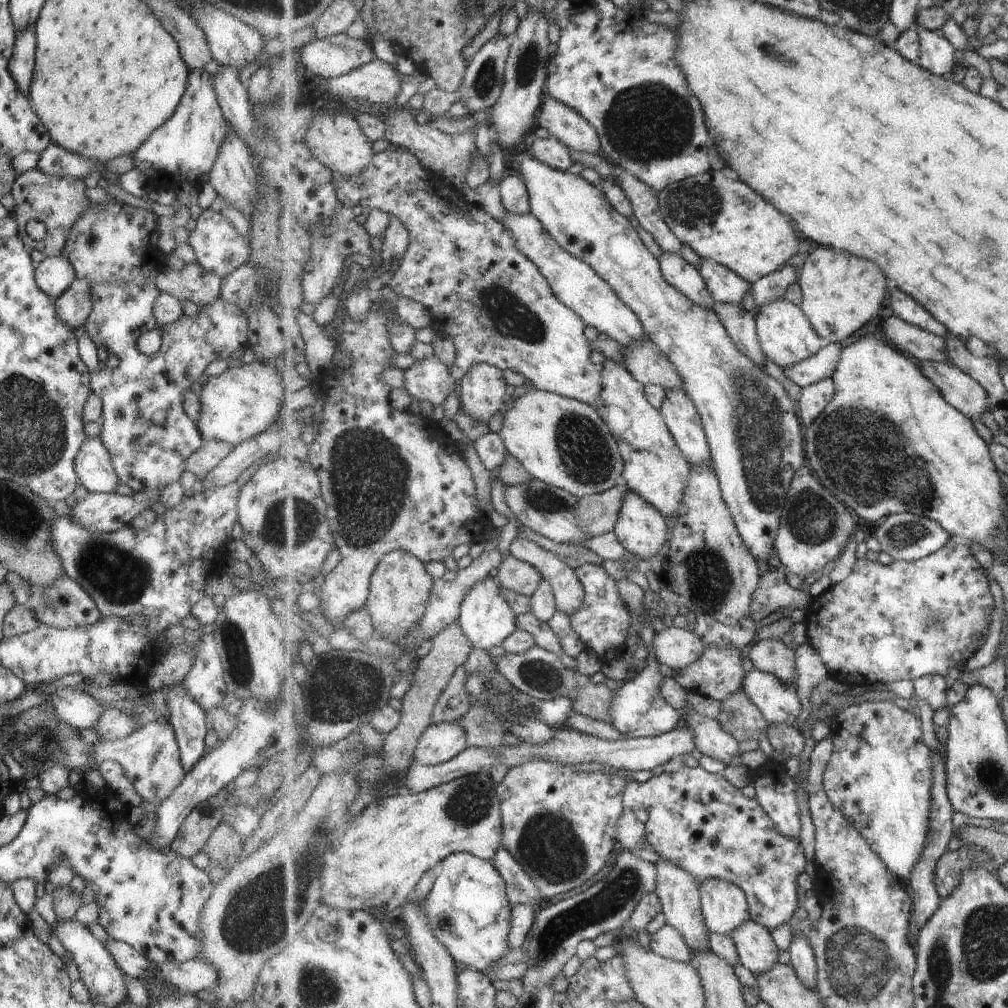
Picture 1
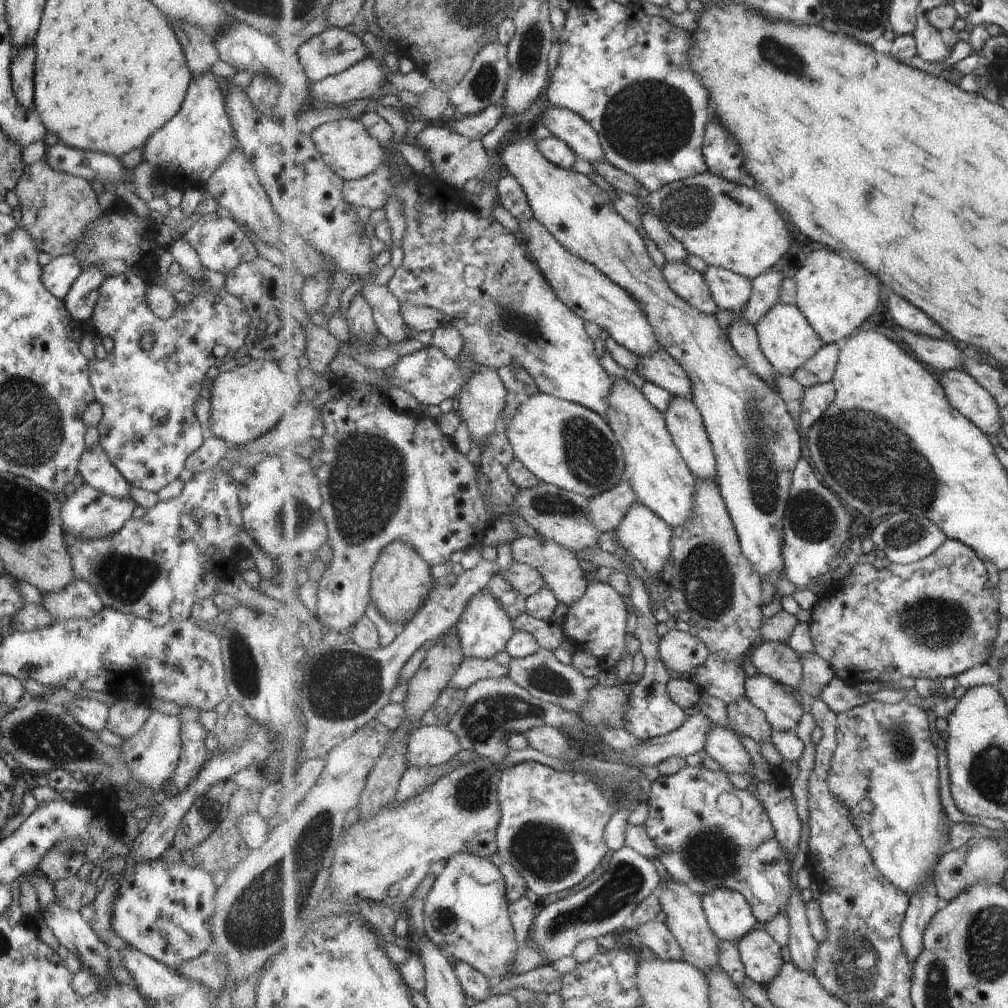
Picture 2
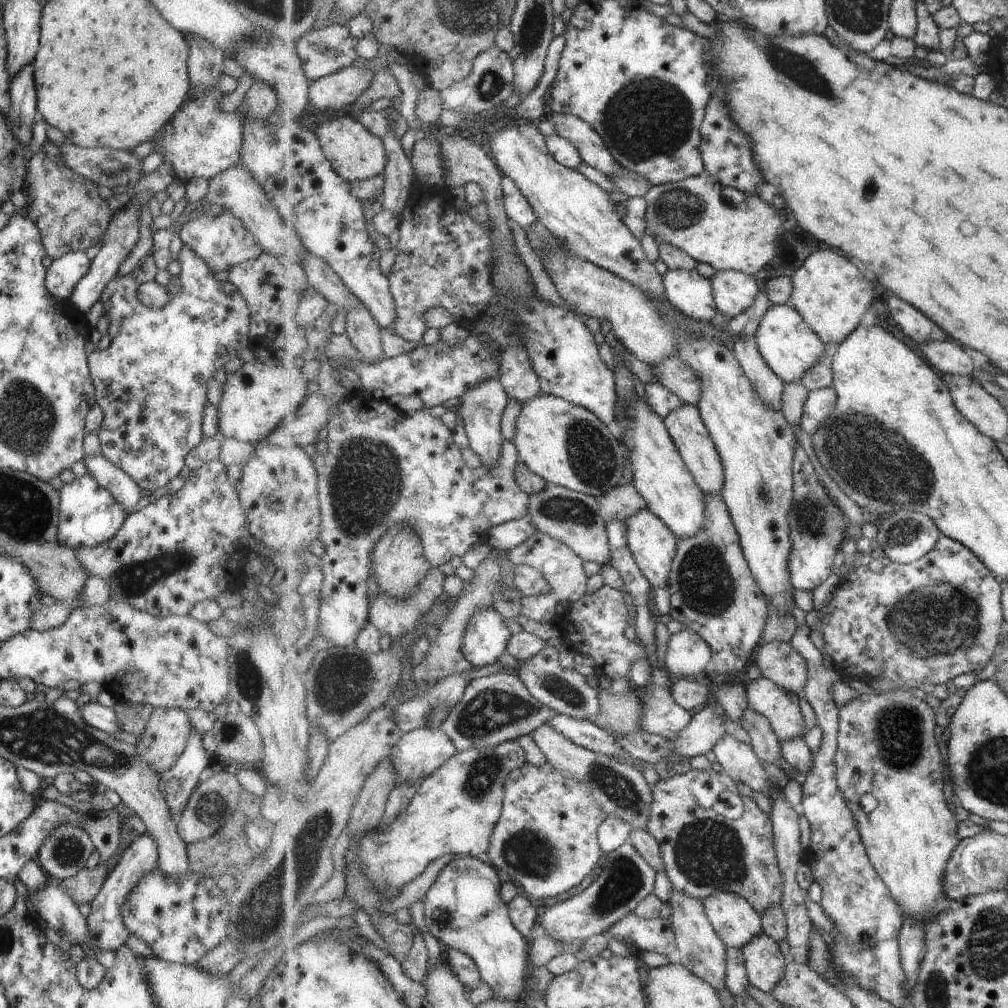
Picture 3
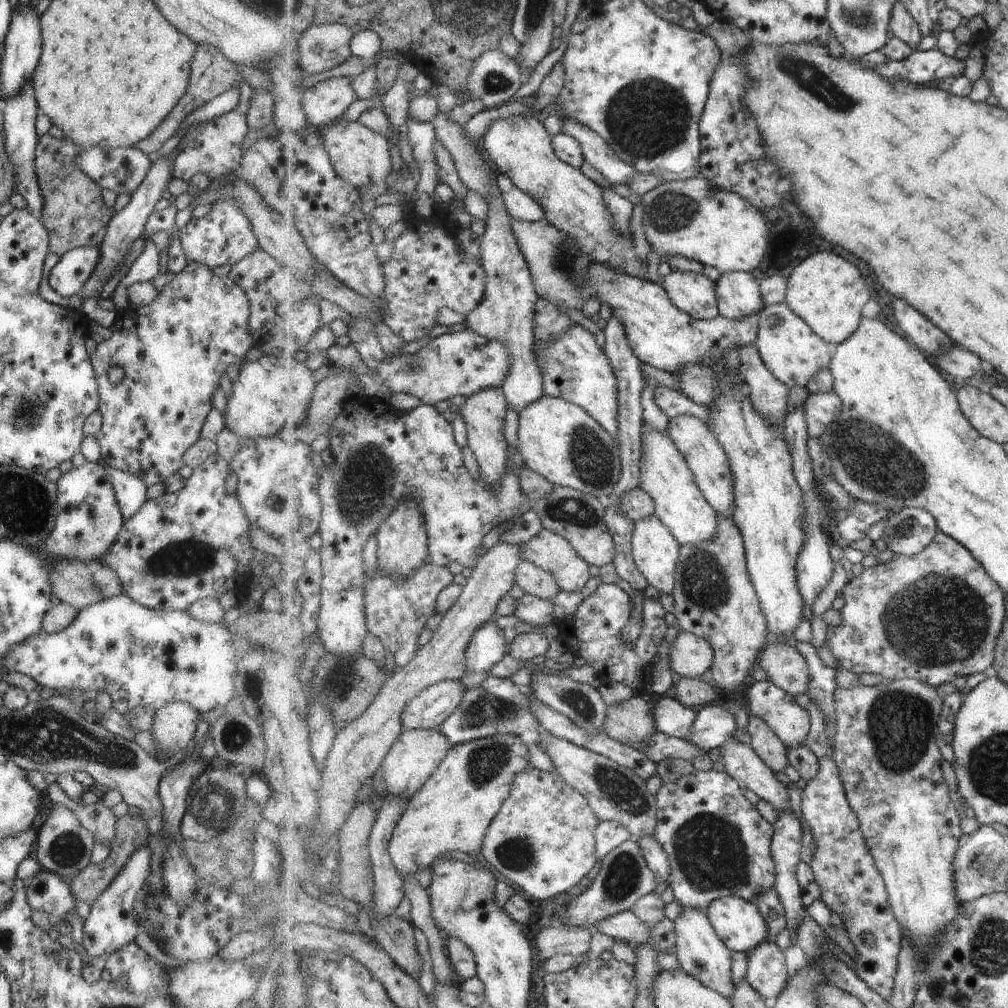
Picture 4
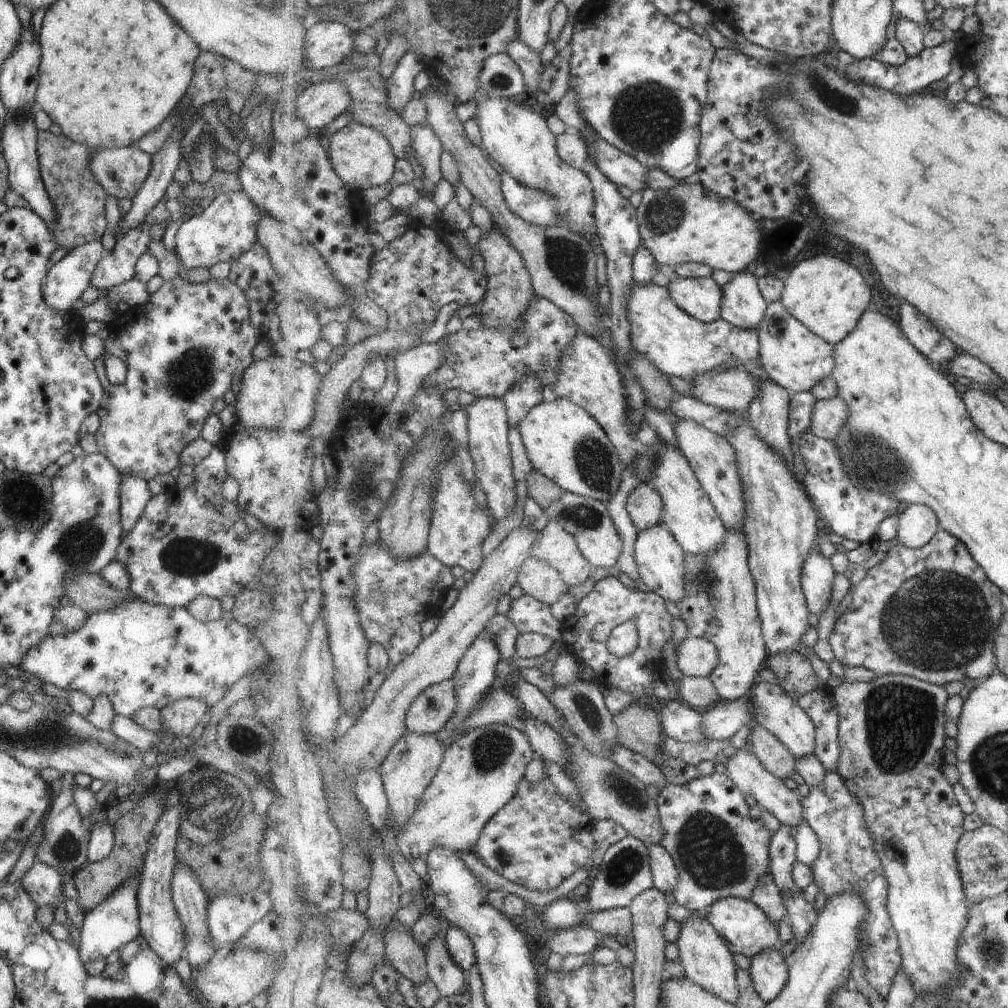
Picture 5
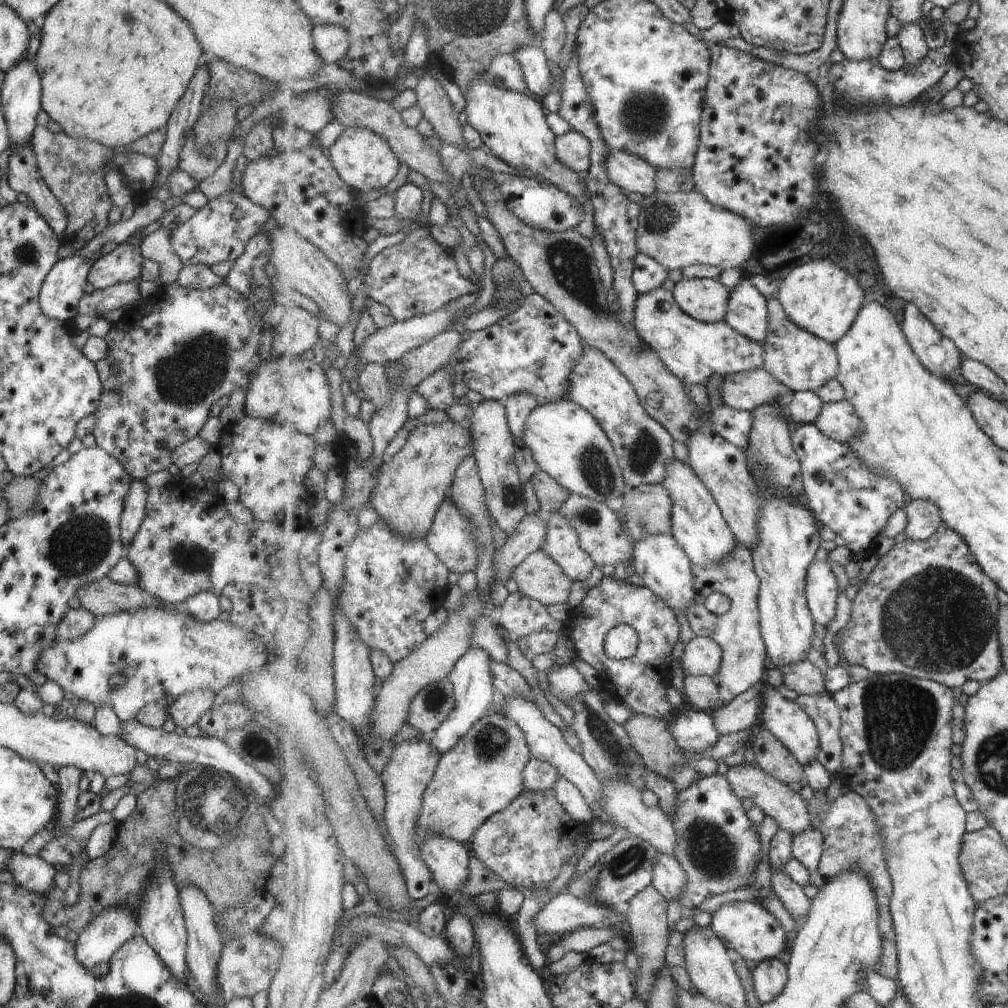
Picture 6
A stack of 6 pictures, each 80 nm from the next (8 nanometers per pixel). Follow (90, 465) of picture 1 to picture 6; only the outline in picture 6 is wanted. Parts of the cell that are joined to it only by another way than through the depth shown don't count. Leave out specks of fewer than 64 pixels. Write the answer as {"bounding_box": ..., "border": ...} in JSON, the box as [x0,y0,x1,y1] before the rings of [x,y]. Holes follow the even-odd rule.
{"bounding_box":[119,479,147,548],"border":[[[133,479],[124,496],[123,508],[119,517],[120,541],[123,548],[135,534],[141,520],[143,520],[144,506],[146,503],[147,487],[144,481]]]}

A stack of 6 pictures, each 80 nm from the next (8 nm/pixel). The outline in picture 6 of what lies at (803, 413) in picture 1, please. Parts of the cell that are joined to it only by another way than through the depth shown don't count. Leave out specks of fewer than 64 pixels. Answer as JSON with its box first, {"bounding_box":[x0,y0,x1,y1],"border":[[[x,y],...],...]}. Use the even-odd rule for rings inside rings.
{"bounding_box":[814,398,866,444],"border":[[[846,398],[839,402],[825,403],[814,423],[823,434],[847,444],[855,437],[860,437],[866,429],[855,407]]]}

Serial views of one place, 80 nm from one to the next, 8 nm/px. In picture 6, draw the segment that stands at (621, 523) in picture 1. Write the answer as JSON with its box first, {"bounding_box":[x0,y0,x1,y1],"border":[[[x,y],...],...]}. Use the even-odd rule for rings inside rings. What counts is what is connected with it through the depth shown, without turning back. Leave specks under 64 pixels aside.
{"bounding_box":[634,533,694,610],"border":[[[659,533],[634,543],[635,572],[648,589],[659,595],[673,610],[686,610],[694,605],[694,562],[671,533]]]}

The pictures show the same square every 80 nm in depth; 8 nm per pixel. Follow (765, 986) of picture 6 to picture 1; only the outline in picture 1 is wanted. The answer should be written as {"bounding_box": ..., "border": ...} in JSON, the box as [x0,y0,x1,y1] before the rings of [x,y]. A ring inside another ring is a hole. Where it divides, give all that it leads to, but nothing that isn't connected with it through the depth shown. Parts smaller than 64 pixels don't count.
{"bounding_box":[731,920,781,977],"border":[[[751,920],[731,937],[737,946],[740,963],[755,977],[771,972],[779,964],[781,950],[766,927]]]}

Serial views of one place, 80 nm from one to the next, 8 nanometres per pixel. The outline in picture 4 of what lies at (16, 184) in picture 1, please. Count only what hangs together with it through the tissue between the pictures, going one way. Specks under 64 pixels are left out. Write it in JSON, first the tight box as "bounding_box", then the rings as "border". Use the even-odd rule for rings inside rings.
{"bounding_box":[33,133,113,257],"border":[[[48,133],[38,137],[34,148],[33,166],[43,200],[39,220],[47,231],[48,252],[58,257],[75,247],[98,247],[113,213],[101,199],[100,186],[75,166],[79,149],[65,138],[56,139]]]}

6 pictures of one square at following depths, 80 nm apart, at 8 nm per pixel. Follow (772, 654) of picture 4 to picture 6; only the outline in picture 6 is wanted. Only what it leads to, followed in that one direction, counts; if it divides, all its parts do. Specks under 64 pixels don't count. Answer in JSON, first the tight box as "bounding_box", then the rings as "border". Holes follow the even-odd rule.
{"bounding_box":[777,659,826,695],"border":[[[808,659],[777,668],[783,676],[783,683],[798,695],[816,695],[826,690],[825,672],[819,670]]]}

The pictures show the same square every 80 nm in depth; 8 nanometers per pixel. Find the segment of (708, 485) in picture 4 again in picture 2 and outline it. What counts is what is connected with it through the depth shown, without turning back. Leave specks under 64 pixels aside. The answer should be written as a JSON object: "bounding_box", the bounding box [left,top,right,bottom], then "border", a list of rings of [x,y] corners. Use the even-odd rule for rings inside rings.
{"bounding_box":[664,396,718,482],"border":[[[674,396],[670,402],[667,412],[664,412],[667,428],[678,449],[682,451],[683,458],[692,470],[693,474],[699,479],[707,479],[716,482],[718,476],[718,458],[716,457],[713,443],[706,429],[702,411],[689,399]]]}

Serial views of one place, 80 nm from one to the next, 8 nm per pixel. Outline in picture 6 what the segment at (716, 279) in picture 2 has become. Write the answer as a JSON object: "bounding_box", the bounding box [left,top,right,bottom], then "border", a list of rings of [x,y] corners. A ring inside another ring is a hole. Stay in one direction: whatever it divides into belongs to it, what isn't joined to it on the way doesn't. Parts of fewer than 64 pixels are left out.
{"bounding_box":[725,275,770,345],"border":[[[744,275],[740,285],[730,291],[729,308],[725,321],[743,336],[764,345],[770,334],[769,308],[751,279]]]}

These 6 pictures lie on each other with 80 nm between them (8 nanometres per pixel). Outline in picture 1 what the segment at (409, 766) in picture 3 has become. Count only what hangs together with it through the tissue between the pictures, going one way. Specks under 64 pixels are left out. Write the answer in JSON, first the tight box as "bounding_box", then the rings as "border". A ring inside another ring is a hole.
{"bounding_box":[414,721,471,766],"border":[[[457,721],[431,724],[425,731],[415,750],[414,759],[425,766],[449,762],[466,750],[471,744],[467,742],[465,730]]]}

